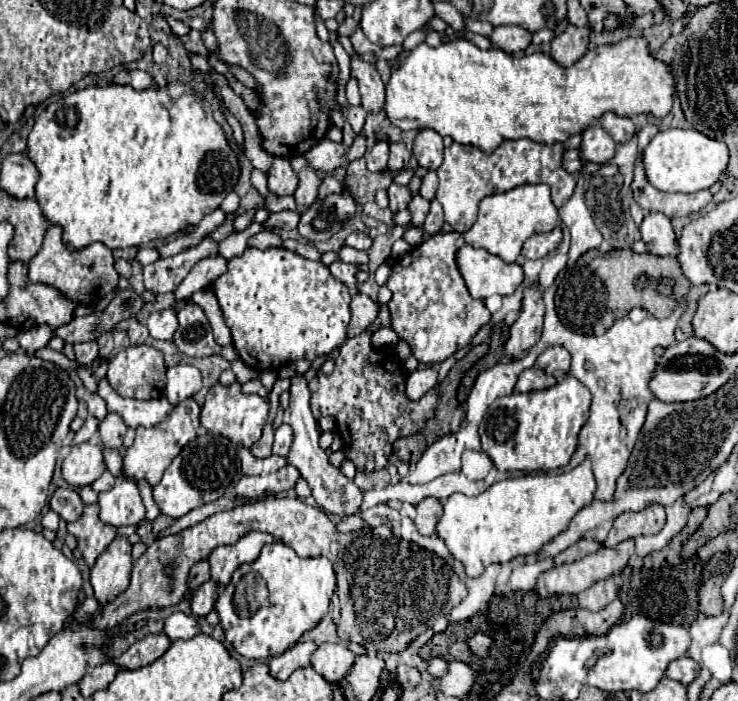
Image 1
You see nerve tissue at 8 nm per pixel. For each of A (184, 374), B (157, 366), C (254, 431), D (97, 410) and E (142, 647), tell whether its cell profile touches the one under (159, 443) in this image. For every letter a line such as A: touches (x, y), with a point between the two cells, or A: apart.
A: touches (184, 399)
B: apart
C: touches (199, 415)
D: apart
E: apart

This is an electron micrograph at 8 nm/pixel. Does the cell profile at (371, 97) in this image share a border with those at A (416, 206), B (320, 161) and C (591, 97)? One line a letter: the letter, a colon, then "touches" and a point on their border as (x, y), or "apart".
A: apart
B: apart
C: touches (385, 96)

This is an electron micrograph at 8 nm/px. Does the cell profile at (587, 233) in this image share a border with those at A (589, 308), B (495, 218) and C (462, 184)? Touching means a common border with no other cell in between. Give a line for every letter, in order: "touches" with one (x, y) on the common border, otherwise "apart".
A: touches (582, 255)
B: touches (558, 215)
C: touches (571, 195)

